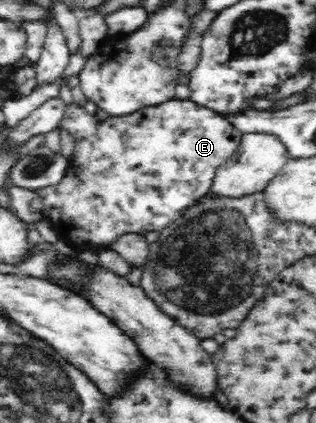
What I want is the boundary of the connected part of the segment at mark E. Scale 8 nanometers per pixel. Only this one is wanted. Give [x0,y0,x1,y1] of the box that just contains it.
[36,98,243,251]

